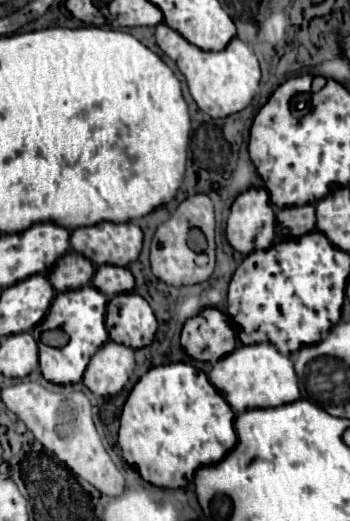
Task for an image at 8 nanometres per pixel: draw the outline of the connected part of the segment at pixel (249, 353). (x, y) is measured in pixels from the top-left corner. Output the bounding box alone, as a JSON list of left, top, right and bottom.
[208,343,300,413]

